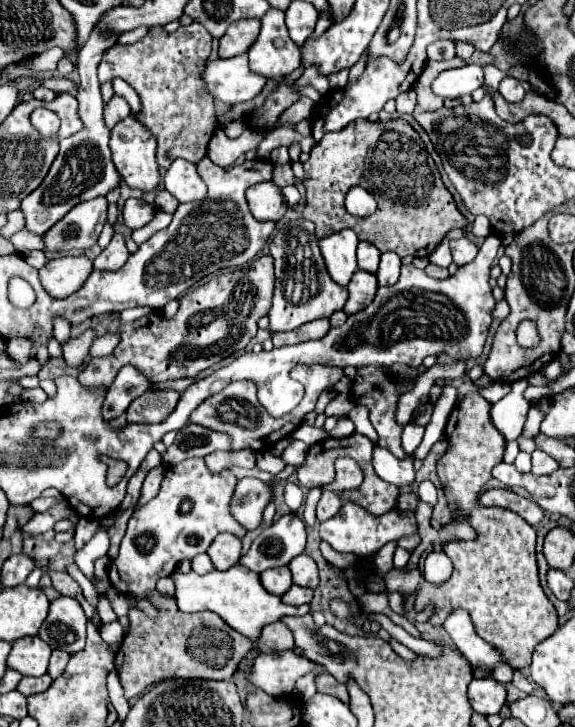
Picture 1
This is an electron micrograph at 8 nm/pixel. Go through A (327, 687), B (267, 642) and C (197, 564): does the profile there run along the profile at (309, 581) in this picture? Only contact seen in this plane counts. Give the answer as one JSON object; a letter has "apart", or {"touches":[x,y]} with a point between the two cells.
{"A":"apart","B":"apart","C":"apart"}

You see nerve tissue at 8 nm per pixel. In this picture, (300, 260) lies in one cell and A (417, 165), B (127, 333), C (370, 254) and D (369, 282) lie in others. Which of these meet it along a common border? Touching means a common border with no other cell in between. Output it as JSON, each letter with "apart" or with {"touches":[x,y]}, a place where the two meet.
{"A":{"touches":[314,225]},"B":{"touches":[274,282]},"C":"apart","D":{"touches":[347,298]}}

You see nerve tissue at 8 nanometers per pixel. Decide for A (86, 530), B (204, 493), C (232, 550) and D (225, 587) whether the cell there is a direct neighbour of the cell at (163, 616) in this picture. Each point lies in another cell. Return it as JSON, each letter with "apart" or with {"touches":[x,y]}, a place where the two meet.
{"A":"apart","B":{"touches":[150,590]},"C":"apart","D":{"touches":[217,615]}}

